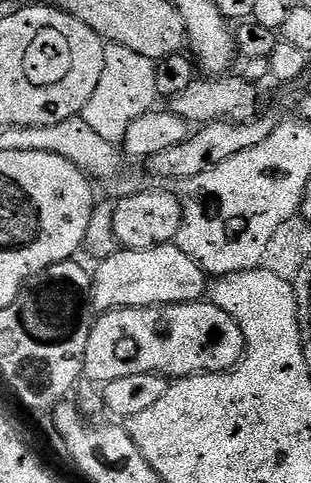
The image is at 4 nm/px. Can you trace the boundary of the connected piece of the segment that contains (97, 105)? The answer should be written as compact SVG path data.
M106 43L103 54L103 74L99 77L99 86L95 86L95 94L91 94L91 102L83 106L81 117L95 134L103 134L107 142L120 145L127 134L127 126L135 118L154 111L159 97L155 90L155 61L143 58L143 54L135 54L135 50L127 50L127 46Z

